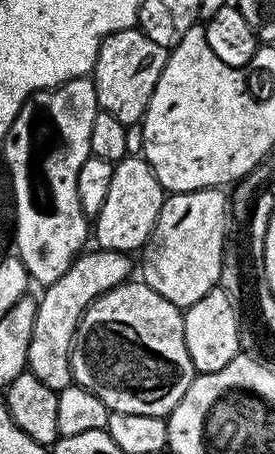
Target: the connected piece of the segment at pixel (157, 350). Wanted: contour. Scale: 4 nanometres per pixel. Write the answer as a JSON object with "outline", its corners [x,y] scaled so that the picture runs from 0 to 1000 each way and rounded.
{"outline":[[[484,623],[389,639],[295,696],[251,762],[265,835],[356,872],[400,907],[611,919],[709,826],[680,780],[673,698],[549,630]]]}

